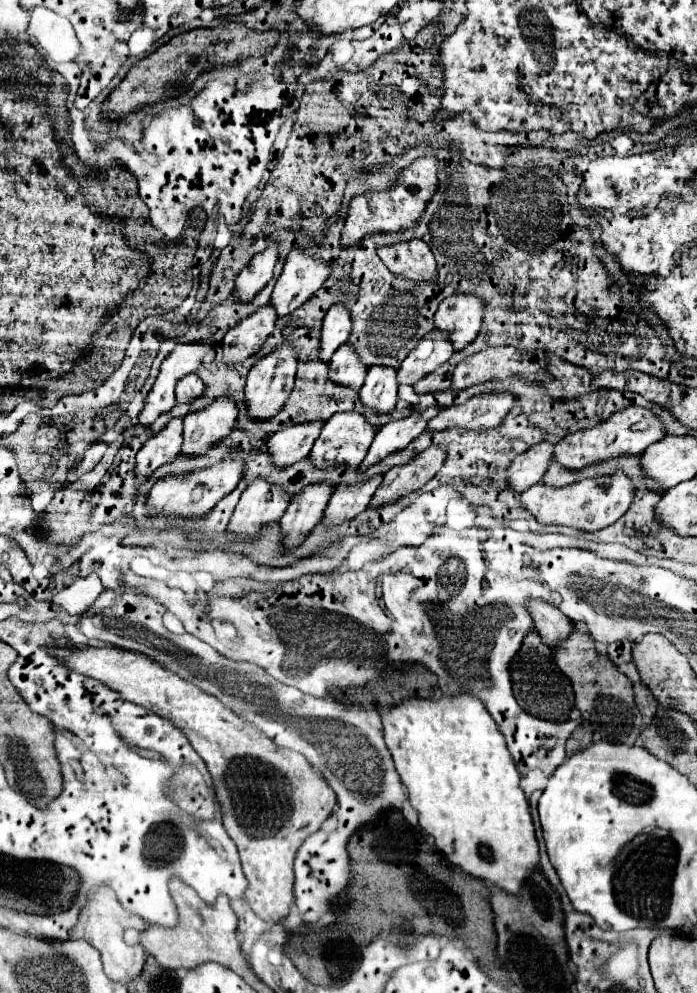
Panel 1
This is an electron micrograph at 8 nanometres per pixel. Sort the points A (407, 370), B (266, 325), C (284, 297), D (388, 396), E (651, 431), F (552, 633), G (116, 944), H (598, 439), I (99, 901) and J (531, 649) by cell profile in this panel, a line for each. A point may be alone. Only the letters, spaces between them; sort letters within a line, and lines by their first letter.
A
B
C
D
E H
F
G I
J

